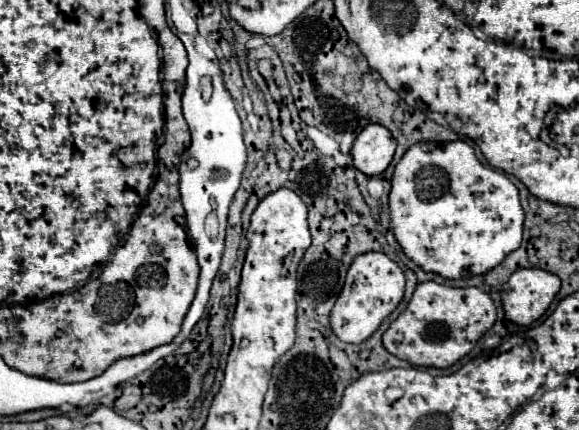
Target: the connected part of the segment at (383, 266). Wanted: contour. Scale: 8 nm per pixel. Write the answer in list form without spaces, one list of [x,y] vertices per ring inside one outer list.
[[[368,251],[358,255],[346,275],[342,293],[330,313],[332,331],[348,343],[360,344],[380,327],[380,323],[398,307],[404,297],[404,273],[402,269],[384,253]]]

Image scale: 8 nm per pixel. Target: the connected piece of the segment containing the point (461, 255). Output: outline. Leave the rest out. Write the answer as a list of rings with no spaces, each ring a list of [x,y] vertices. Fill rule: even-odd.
[[[464,141],[412,145],[394,169],[388,206],[392,233],[404,253],[424,271],[438,273],[446,279],[486,273],[522,243],[524,211],[520,207],[516,185],[506,175],[484,167],[476,159],[474,149]]]

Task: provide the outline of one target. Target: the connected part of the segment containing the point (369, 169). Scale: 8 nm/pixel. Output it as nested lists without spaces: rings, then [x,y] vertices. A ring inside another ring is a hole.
[[[368,125],[352,145],[354,167],[364,175],[380,175],[390,165],[396,151],[392,133],[382,125]]]

